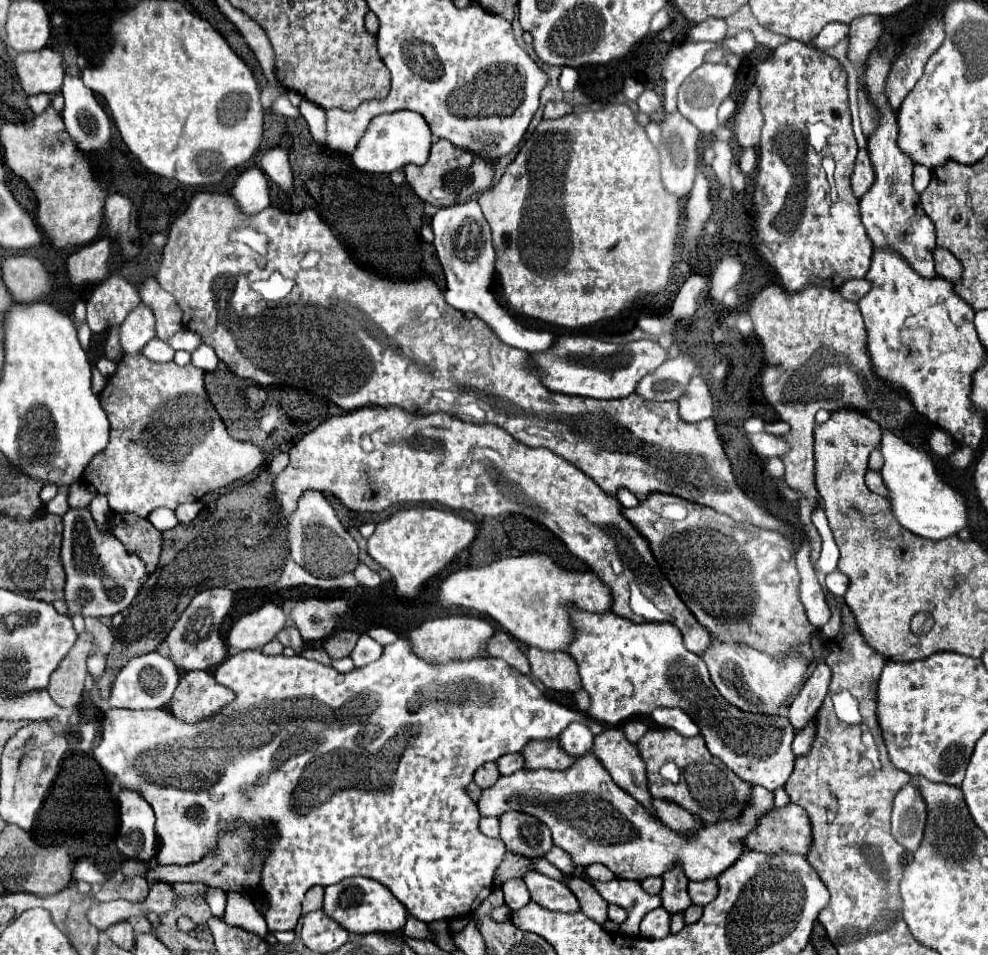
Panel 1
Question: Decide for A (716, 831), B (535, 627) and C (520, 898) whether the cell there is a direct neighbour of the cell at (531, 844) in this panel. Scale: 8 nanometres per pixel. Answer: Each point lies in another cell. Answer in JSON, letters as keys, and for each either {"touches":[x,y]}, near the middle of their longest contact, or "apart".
{"A":{"touches":[534,817]},"B":"apart","C":"apart"}

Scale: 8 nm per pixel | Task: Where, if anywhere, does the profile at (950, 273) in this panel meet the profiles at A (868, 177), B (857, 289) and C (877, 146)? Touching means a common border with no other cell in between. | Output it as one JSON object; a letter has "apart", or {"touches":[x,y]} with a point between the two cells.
{"A":"apart","B":"apart","C":{"touches":[934,261]}}

